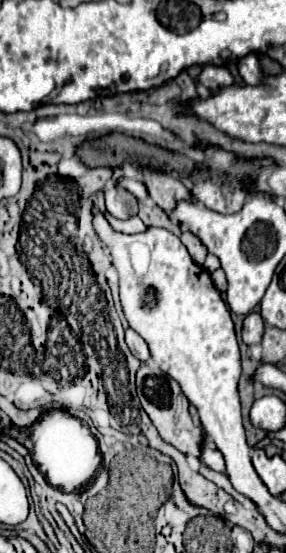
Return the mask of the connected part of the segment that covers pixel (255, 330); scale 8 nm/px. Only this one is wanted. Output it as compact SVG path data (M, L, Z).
M250 313L244 319L244 329L242 329L242 341L252 347L252 345L260 345L264 335L264 321L258 313Z

